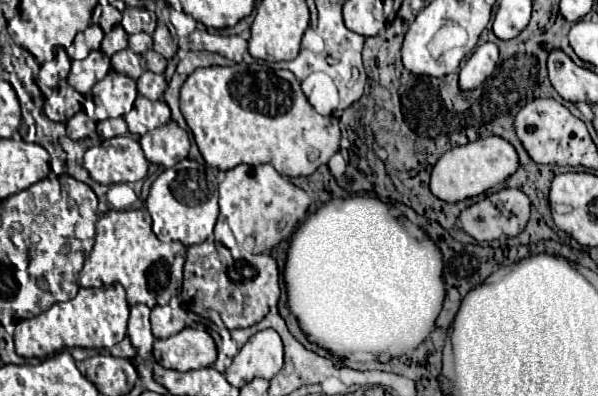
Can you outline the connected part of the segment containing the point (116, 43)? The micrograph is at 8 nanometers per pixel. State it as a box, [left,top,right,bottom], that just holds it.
[100,24,128,56]

